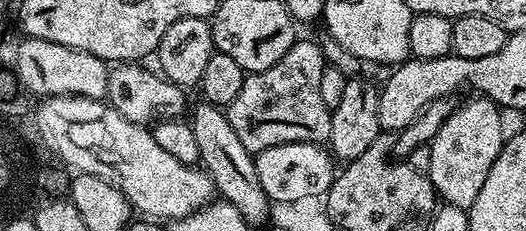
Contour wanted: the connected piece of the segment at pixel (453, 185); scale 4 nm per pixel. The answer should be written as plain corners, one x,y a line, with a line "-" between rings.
476,99
480,100
468,100
461,108
451,109
445,124
431,140
430,166
426,173
443,203
465,210
471,208
474,198
478,198
486,174
490,174
490,166
494,166
506,139
501,109
493,100

